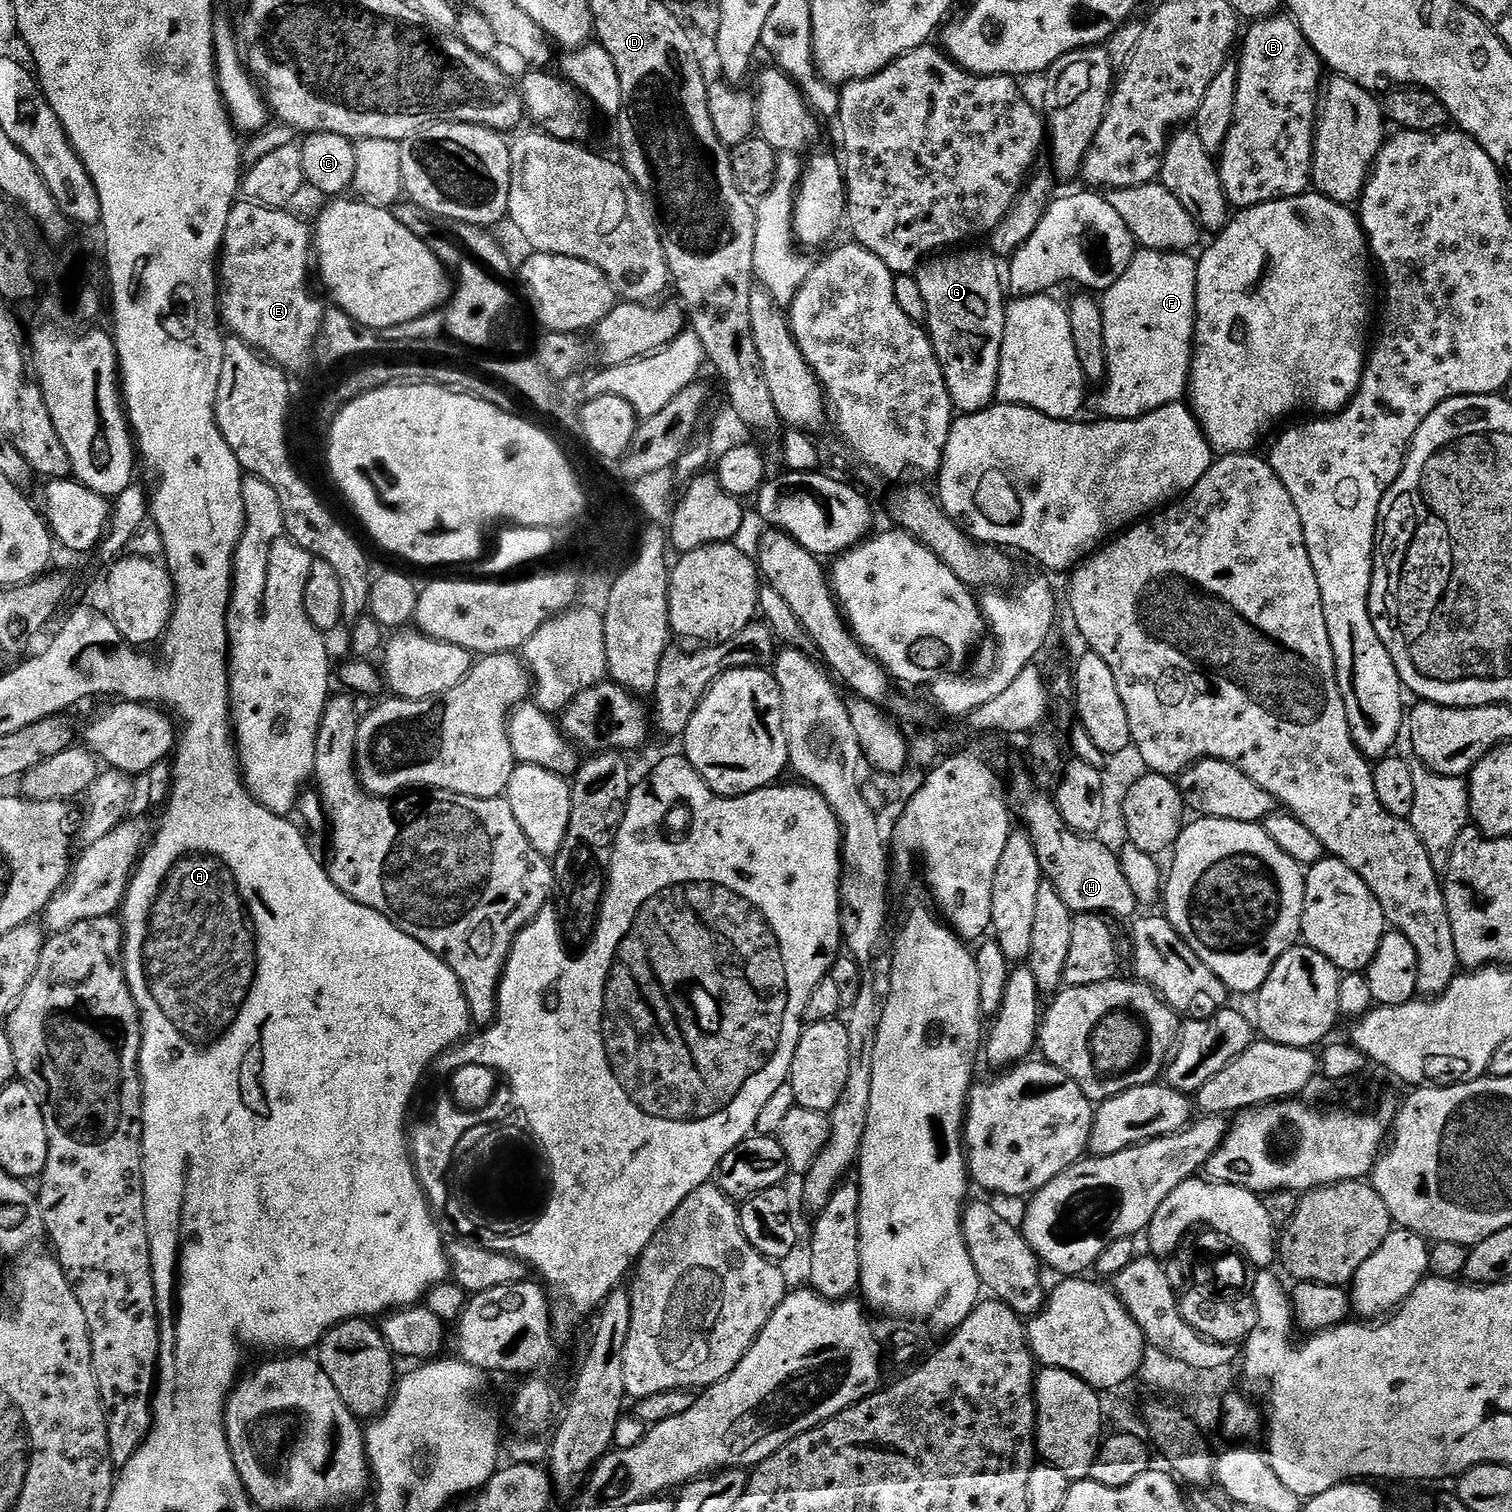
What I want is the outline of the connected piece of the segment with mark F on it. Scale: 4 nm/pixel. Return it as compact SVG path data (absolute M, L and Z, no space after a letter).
M1139 249L1113 286L1101 295L1106 388L1098 398L1098 408L1105 419L1136 420L1166 405L1177 404L1187 395L1196 330L1197 286L1197 259L1190 255L1181 251L1162 253Z

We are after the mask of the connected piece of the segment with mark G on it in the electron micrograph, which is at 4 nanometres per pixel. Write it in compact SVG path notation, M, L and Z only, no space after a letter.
M960 252L957 256L940 254L919 265L915 273L916 288L928 315L926 331L931 340L942 374L946 378L952 407L957 413L980 412L993 403L996 382L1000 373L1000 343L1004 340L1004 314L1006 299L1000 293L1002 276L996 273L996 264L984 252Z

